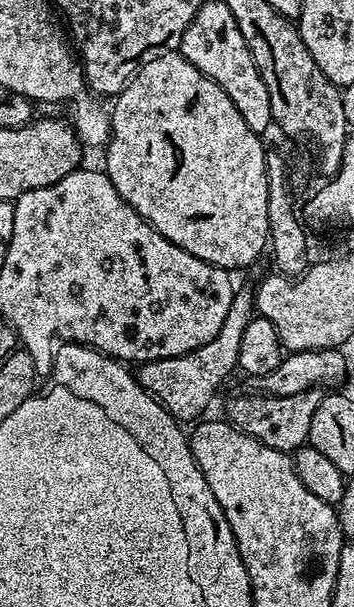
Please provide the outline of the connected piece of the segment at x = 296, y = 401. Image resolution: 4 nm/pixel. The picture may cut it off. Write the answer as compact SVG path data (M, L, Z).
M319 389L298 392L294 396L274 396L263 392L256 394L240 394L228 402L227 421L242 432L254 436L262 444L275 450L295 452L308 442L310 420L314 420L314 412L318 412L318 404L322 397Z

